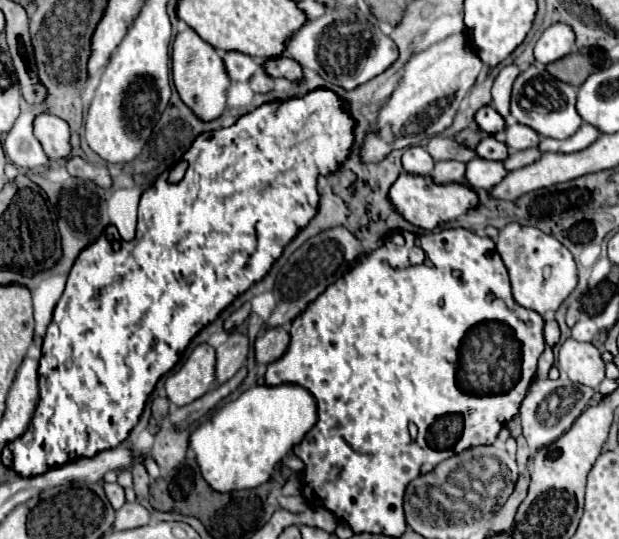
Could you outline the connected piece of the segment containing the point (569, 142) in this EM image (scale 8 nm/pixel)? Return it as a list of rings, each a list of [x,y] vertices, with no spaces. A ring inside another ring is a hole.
[[[583,122],[583,124],[581,124],[581,128],[579,128],[573,136],[565,138],[565,140],[543,138],[543,140],[541,140],[541,144],[539,144],[539,150],[541,150],[541,152],[563,152],[563,154],[579,152],[579,150],[583,150],[583,148],[591,146],[599,136],[601,136],[601,132],[599,132],[595,126],[591,126],[591,124]]]

